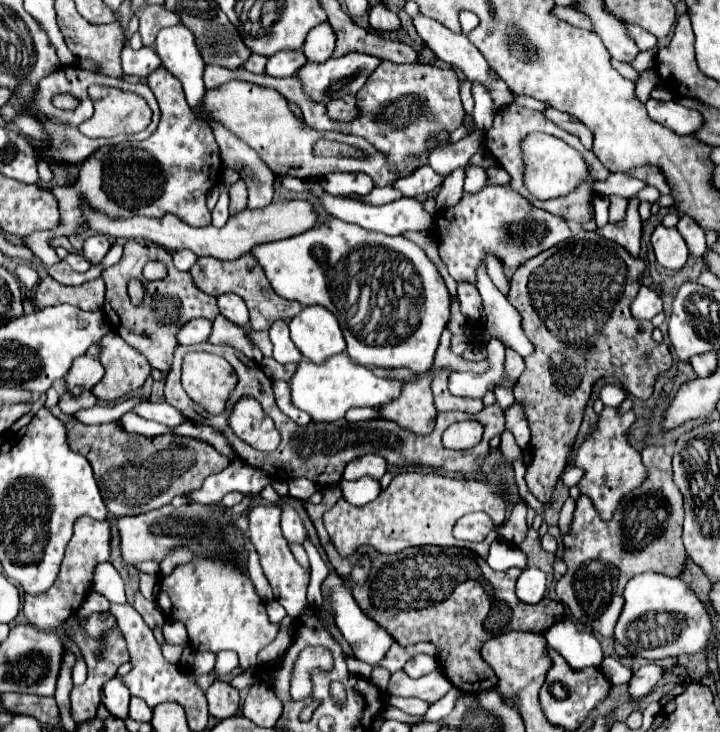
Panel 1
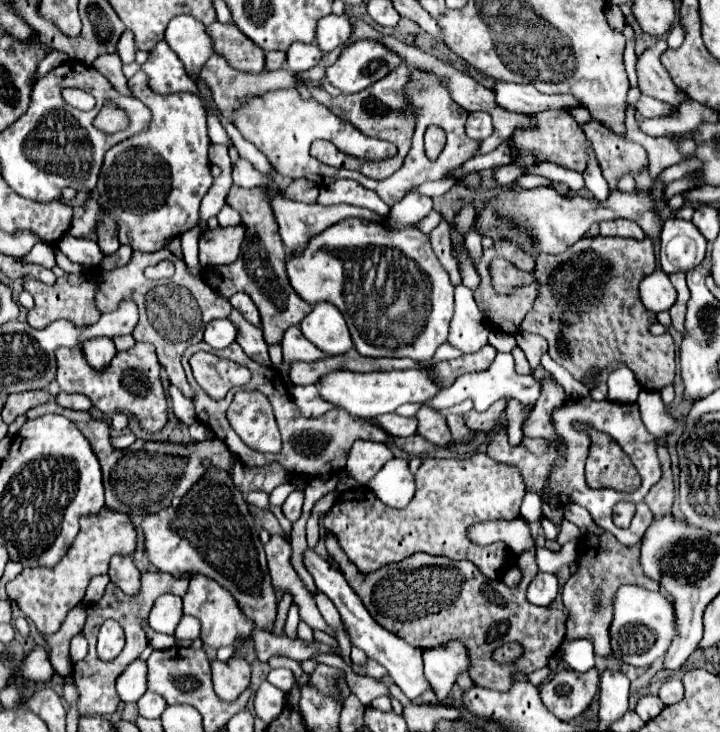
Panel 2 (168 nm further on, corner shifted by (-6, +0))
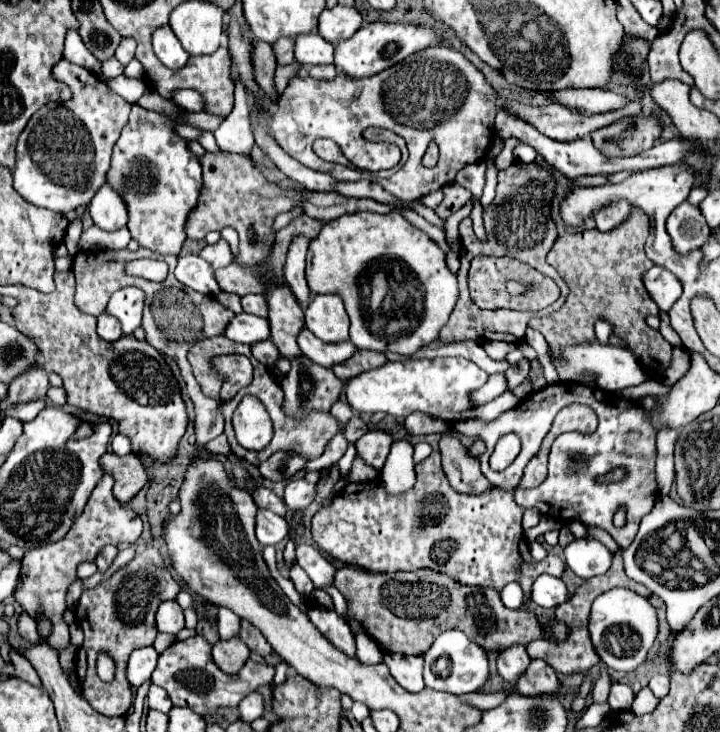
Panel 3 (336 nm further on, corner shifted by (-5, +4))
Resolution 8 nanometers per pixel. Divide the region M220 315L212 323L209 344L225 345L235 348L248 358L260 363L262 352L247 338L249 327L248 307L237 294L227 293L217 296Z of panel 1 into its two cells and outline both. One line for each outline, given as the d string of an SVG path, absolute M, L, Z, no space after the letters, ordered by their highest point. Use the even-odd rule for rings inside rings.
M227 293L217 296L217 305L220 315L225 320L241 327L249 327L248 307L237 294Z
M218 315L212 323L212 333L208 337L209 344L225 345L235 348L248 358L260 363L264 359L262 352L251 344L247 338L247 329L245 327L233 324L231 320L225 320Z

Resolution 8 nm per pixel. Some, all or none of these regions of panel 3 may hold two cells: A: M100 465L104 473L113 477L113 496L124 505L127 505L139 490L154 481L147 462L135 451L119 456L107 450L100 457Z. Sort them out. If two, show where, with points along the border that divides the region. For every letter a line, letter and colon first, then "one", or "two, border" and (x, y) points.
A: one

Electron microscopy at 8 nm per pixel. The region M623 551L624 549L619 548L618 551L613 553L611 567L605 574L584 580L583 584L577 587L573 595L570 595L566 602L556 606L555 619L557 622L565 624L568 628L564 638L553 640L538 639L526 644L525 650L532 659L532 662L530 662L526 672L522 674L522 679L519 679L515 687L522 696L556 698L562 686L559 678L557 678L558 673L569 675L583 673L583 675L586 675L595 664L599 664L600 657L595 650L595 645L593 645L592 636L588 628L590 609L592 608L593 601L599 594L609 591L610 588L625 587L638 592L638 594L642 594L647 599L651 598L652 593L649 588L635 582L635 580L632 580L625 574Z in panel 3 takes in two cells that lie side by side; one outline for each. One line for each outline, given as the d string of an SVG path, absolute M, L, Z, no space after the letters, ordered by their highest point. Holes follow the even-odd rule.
M619 548L618 551L613 553L611 567L605 574L584 580L583 584L577 587L573 595L570 595L566 602L556 606L555 619L557 622L565 624L568 631L562 639L538 639L526 644L525 650L532 660L544 660L546 664L551 665L551 668L555 670L556 674L563 673L569 675L575 673L583 673L583 675L586 675L595 664L599 664L600 657L595 650L595 645L593 645L592 636L588 628L590 609L595 598L599 594L609 591L610 588L616 587L630 588L634 592L638 592L638 594L647 597L647 599L652 596L649 588L644 587L641 583L635 582L635 580L632 580L625 574L623 551L624 549Z
M538 659L530 662L515 688L522 696L556 698L561 686L561 682L551 665Z

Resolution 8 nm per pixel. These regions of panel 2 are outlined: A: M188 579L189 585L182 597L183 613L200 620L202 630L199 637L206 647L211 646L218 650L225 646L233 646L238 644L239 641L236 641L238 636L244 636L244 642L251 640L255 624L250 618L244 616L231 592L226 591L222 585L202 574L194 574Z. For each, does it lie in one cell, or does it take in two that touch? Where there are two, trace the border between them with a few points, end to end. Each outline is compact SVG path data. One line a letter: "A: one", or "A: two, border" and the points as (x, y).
A: one

